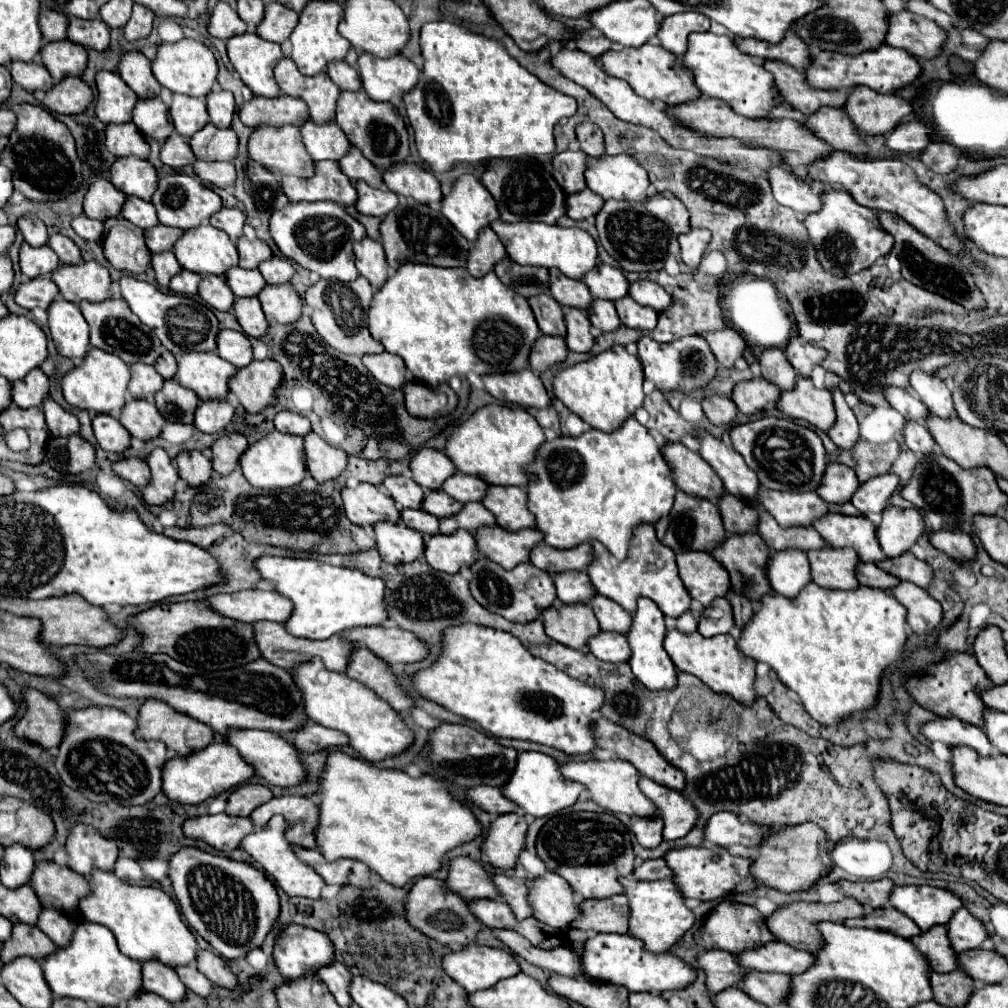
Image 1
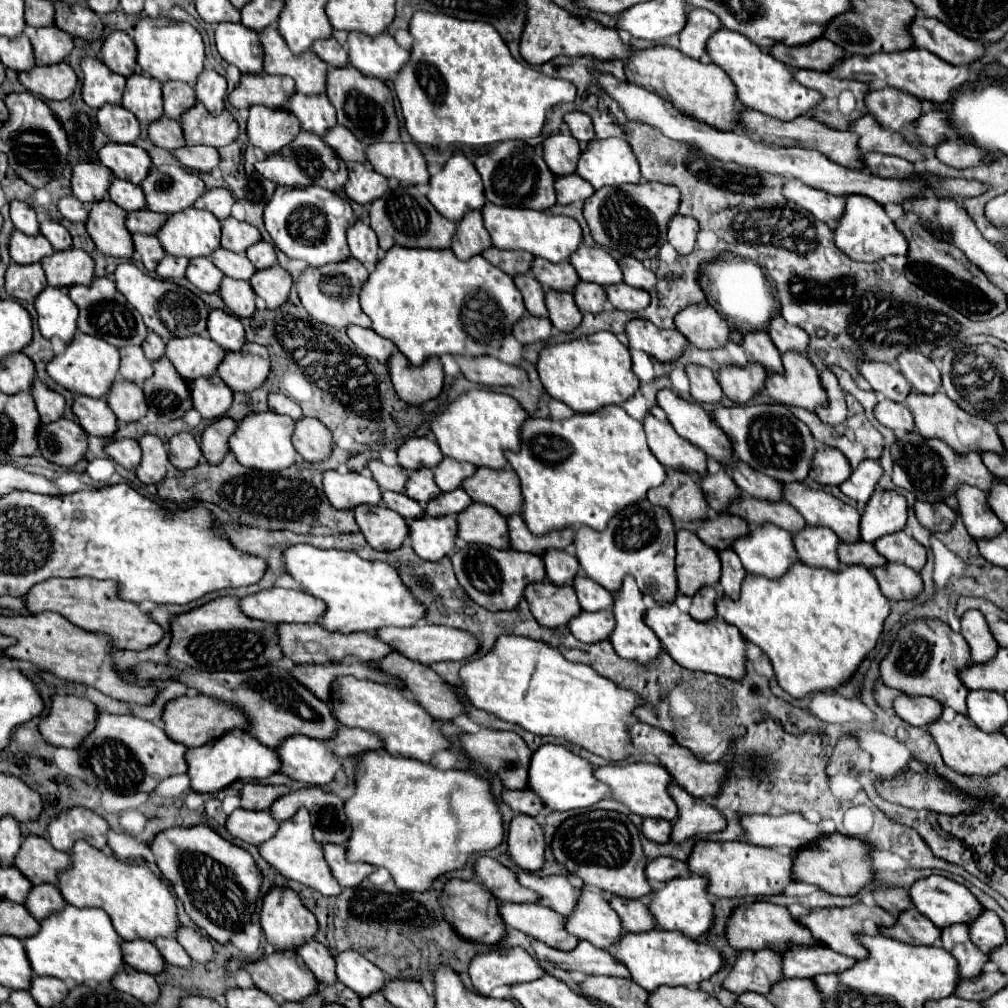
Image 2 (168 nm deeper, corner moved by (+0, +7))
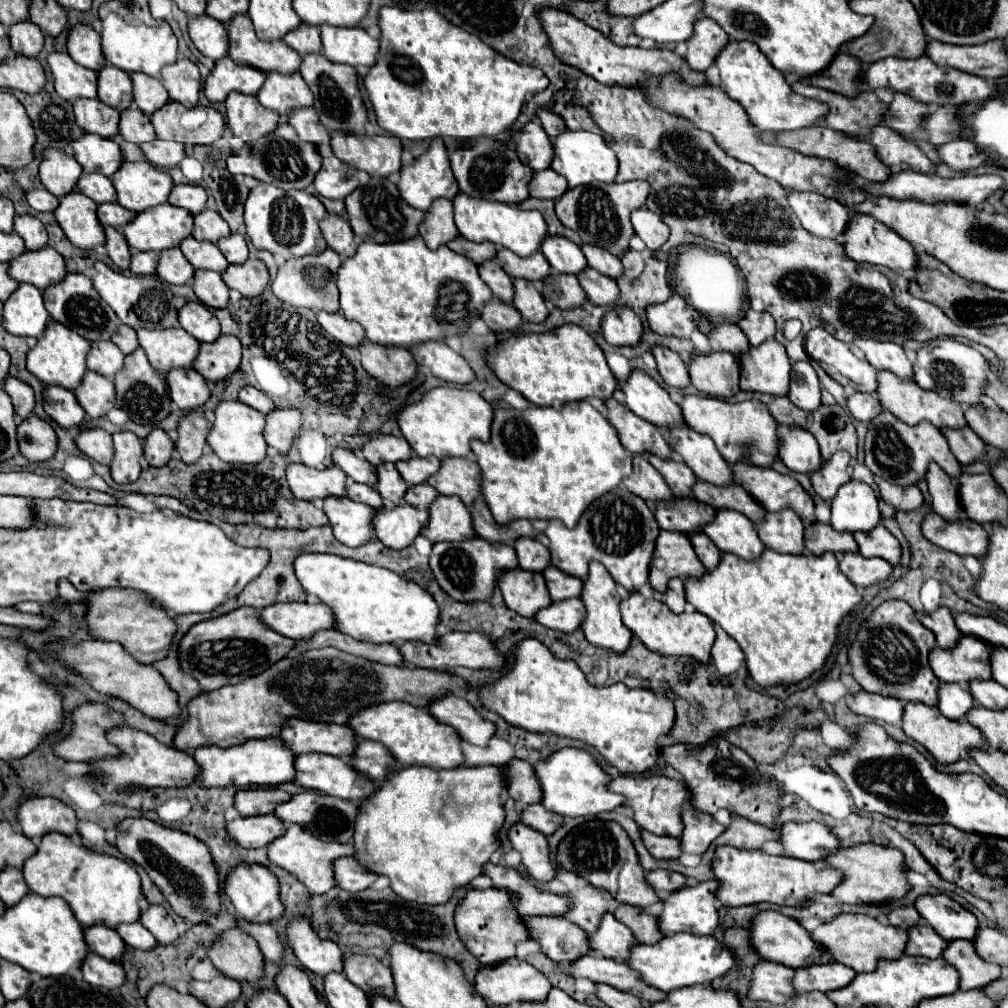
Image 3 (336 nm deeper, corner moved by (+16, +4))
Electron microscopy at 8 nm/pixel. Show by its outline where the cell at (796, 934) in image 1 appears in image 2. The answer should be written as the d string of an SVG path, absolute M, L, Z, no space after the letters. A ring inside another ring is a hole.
M858 903L858 905L852 905L852 907L844 907L844 909L838 909L838 907L830 907L830 909L816 909L812 911L810 915L806 917L800 917L800 923L806 925L814 939L820 943L824 943L826 947L834 949L836 953L842 953L846 957L854 957L854 959L866 959L868 957L868 951L866 947L856 939L856 935L862 935L864 929L862 929L862 923L866 919L872 919L876 923L876 927L886 927L886 925L894 925L898 921L896 915L880 909L880 907L866 907L864 903Z

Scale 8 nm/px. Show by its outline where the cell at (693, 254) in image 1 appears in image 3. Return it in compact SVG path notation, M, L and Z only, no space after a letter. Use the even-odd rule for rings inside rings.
M640 208L632 212L632 226L650 250L660 250L670 236L668 226L648 208Z

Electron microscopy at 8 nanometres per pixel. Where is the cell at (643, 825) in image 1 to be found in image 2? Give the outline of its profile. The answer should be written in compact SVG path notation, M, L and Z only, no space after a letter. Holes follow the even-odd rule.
M644 819L642 833L656 843L668 843L672 835L672 823L668 821L656 821L656 819Z

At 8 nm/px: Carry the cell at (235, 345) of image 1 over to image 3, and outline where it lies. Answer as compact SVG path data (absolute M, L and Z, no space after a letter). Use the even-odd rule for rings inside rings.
M188 302L180 310L180 326L198 342L214 342L220 336L218 318L200 302Z

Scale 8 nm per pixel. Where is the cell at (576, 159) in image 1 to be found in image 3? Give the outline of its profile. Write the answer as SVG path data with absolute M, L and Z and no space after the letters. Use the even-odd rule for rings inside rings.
M530 122L520 132L514 134L514 140L518 144L518 156L520 162L530 166L534 172L550 168L552 162L552 140L544 132L542 124Z

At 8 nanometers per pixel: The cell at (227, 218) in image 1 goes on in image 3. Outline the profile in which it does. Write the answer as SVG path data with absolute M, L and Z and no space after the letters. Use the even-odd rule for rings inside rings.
M182 184L182 186L174 186L172 194L170 194L170 204L172 206L180 206L186 208L192 214L198 214L206 208L206 190L202 186L194 186L194 184Z

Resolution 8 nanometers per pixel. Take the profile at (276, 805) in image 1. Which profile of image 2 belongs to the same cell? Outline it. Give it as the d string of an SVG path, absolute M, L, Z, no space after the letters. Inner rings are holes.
M306 787L306 789L298 789L298 791L292 791L284 797L280 797L280 801L276 801L276 805L272 805L270 813L272 817L276 817L278 823L290 819L292 815L296 815L296 811L300 807L306 807L310 817L312 817L312 825L314 825L314 837L316 841L320 843L348 843L350 839L350 833L352 833L352 825L344 813L344 801L328 791L324 791L322 787Z

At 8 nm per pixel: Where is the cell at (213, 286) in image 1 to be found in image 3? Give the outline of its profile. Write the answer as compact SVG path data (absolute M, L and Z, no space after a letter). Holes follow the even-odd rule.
M170 248L166 252L160 252L160 264L158 264L158 276L168 284L192 284L196 268L188 264L180 248Z

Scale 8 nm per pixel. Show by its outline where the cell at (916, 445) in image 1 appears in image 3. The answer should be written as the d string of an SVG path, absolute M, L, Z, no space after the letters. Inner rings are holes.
M854 394L848 398L848 410L856 420L870 422L882 412L882 406L874 394Z

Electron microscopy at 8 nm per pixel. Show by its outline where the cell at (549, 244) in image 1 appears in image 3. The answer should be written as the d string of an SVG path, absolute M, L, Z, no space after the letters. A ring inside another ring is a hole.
M458 194L454 200L454 220L458 226L458 232L472 242L494 242L498 246L504 246L512 250L514 254L528 258L532 252L540 250L542 240L548 236L548 224L544 222L542 214L536 210L520 210L518 206L502 204L502 202L490 202L490 200L478 200L470 198L466 194Z

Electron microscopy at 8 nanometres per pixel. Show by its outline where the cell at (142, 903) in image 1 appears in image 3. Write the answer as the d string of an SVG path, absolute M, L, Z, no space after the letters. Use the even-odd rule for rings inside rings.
M58 832L46 834L38 842L38 852L26 860L22 874L34 894L64 898L84 928L118 928L120 924L140 922L140 900L144 894L136 868L126 860L92 852L80 842L74 842L74 838Z

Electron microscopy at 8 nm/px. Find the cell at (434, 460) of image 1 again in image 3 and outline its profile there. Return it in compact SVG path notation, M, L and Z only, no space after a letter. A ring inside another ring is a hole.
M376 436L370 442L364 444L364 458L370 464L396 464L396 462L404 462L412 458L412 448L408 448L408 442L404 438L398 436Z

